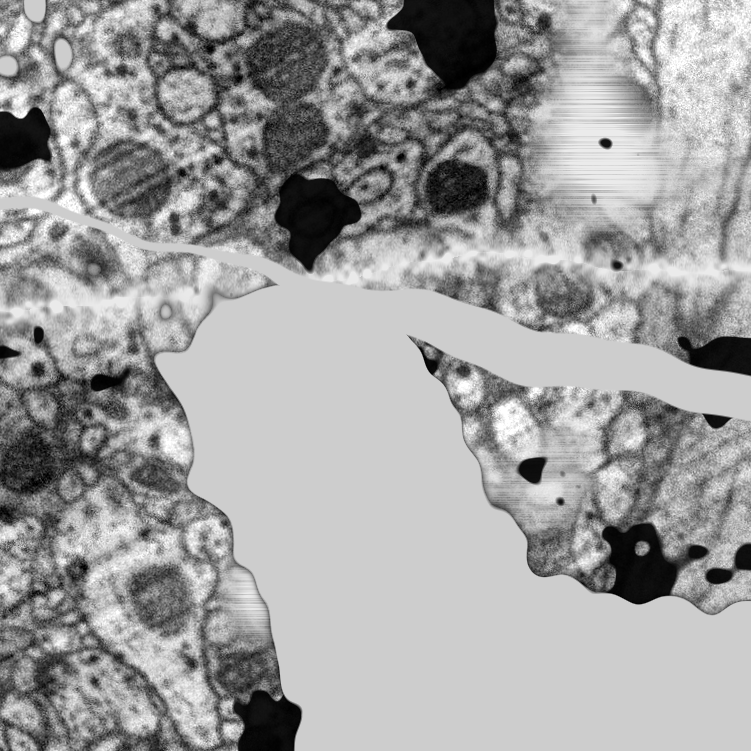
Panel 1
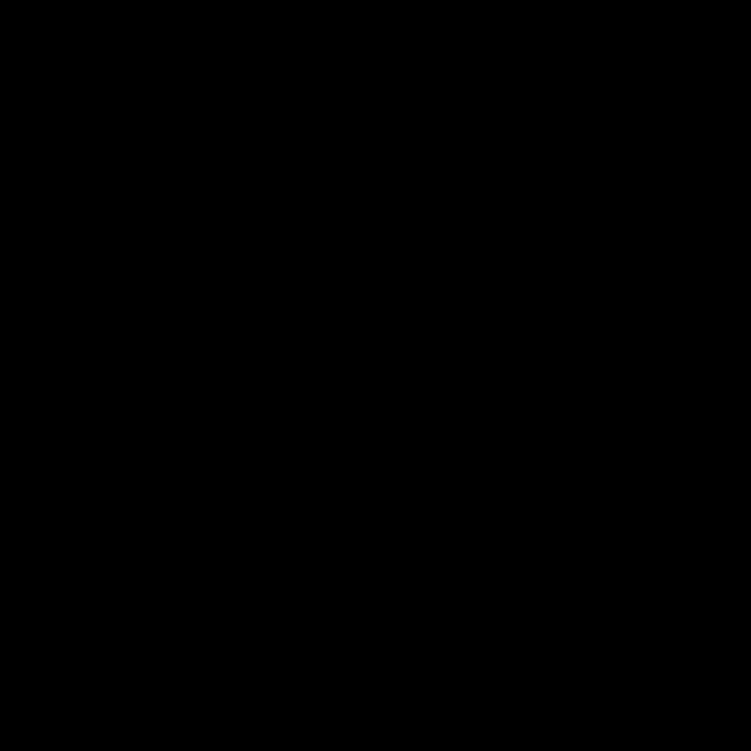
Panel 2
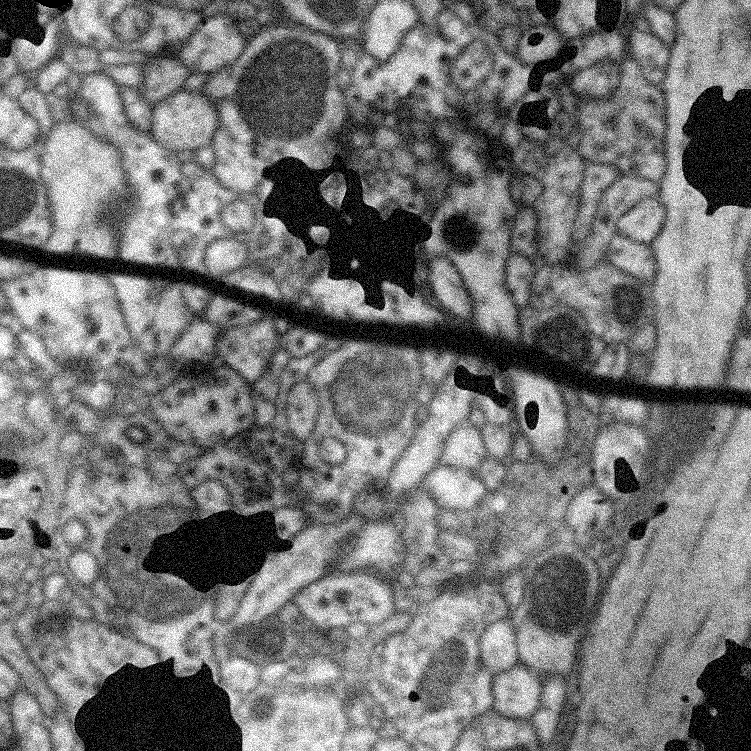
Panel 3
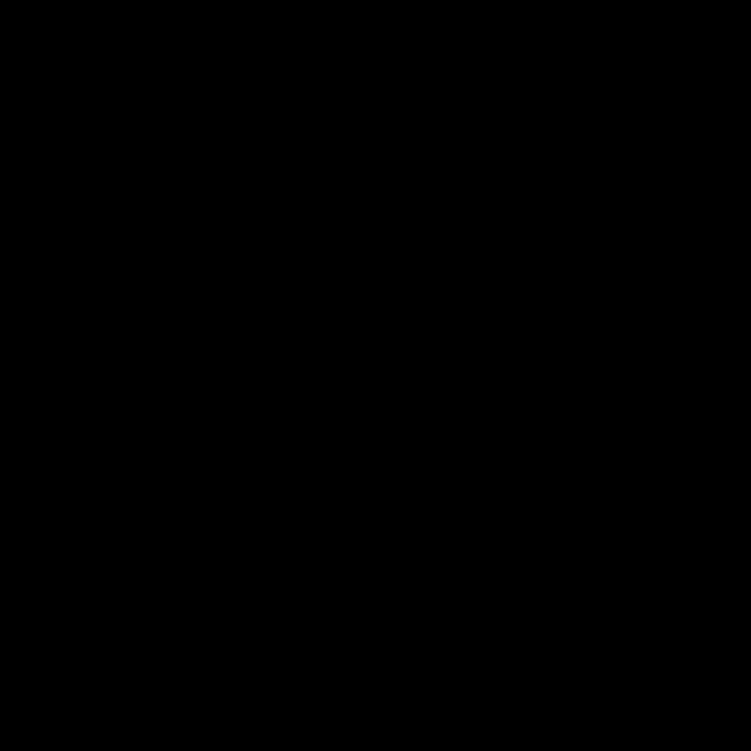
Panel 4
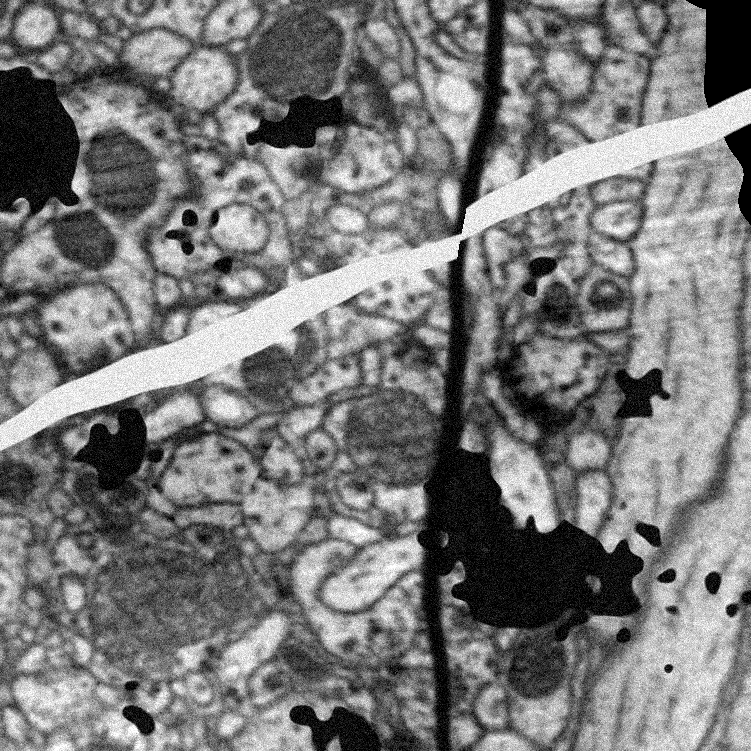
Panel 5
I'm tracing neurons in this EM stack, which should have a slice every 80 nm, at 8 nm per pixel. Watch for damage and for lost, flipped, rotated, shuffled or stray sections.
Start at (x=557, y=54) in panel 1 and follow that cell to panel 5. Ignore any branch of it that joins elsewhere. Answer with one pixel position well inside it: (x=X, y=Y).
(x=610, y=116)

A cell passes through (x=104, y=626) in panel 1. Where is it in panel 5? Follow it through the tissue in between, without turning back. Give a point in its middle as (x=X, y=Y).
(x=159, y=615)

